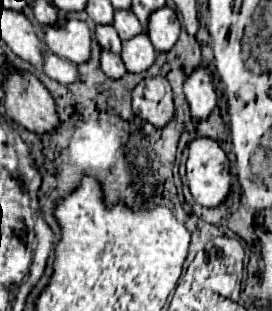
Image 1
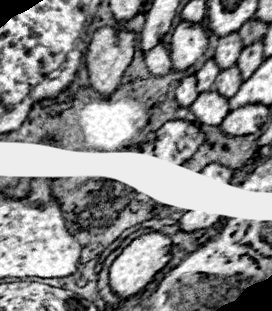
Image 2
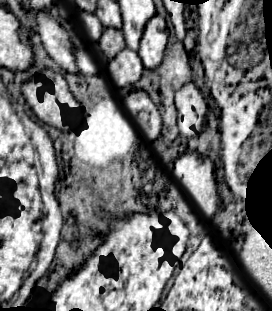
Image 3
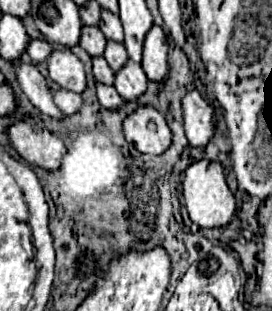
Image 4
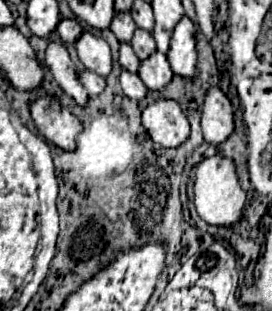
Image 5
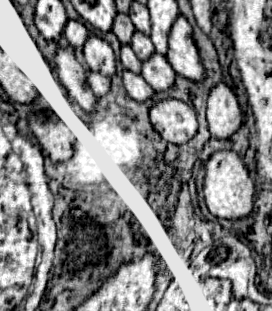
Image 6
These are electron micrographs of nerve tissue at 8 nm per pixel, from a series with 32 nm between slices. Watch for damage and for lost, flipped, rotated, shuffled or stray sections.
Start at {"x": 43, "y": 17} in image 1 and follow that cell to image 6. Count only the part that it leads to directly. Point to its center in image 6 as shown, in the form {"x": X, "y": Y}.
{"x": 75, "y": 32}

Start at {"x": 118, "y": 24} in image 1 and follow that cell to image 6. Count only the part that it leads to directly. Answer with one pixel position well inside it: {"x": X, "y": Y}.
{"x": 141, "y": 44}

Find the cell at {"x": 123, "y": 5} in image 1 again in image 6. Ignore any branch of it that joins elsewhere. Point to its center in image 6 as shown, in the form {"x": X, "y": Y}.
{"x": 140, "y": 15}

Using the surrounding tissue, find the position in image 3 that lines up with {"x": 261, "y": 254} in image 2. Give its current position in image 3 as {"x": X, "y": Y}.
{"x": 257, "y": 83}

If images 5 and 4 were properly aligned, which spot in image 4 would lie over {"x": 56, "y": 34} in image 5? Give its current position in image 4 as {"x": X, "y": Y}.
{"x": 30, "y": 59}

